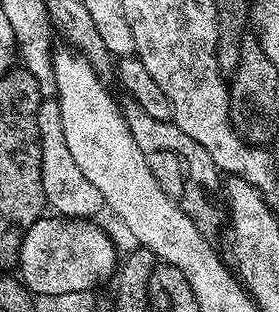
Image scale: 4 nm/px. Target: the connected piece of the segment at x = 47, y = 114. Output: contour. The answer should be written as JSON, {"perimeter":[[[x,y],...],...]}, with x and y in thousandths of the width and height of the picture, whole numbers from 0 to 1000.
{"perimeter":[[[197,311],[158,314],[140,337],[140,359],[125,378],[125,404],[140,439],[140,487],[147,490],[147,593],[165,660],[183,663],[201,692],[244,702],[308,702],[341,696],[355,673],[373,673],[376,654],[362,619],[276,542],[276,516],[247,490],[233,465],[233,426],[211,397],[211,321]]]}

